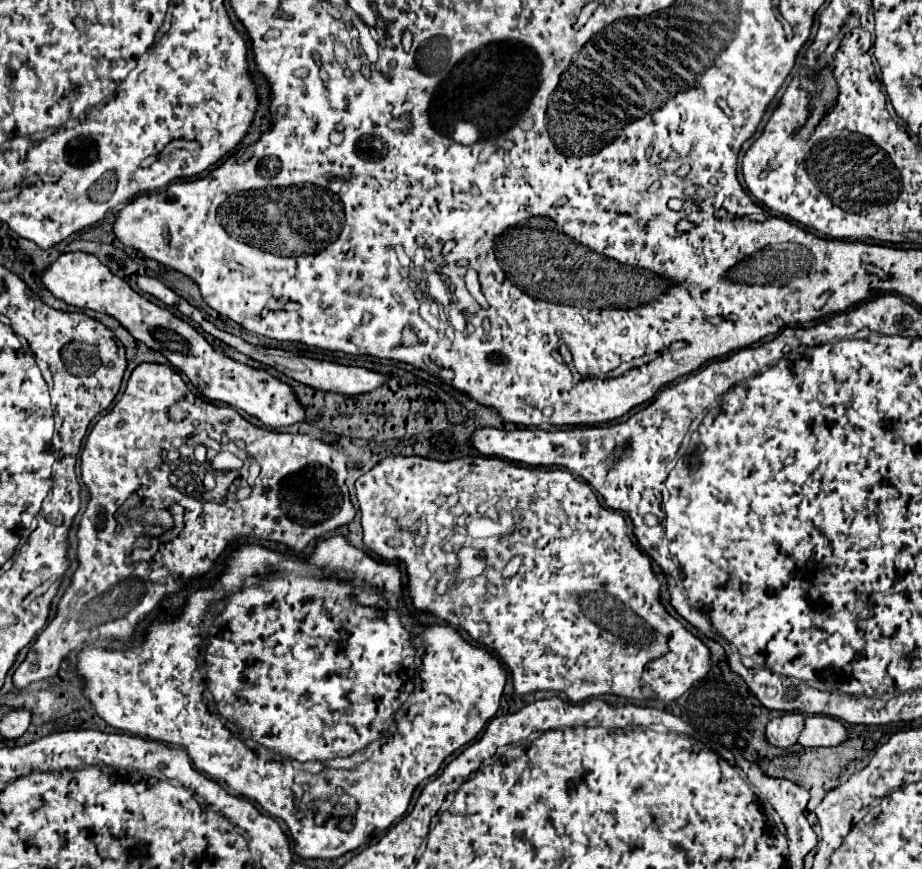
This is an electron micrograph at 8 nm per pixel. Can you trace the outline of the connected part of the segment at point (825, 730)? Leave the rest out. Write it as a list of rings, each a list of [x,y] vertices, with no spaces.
[[[806,716],[804,732],[800,734],[802,746],[838,746],[848,740],[848,732],[842,722],[828,716]]]

